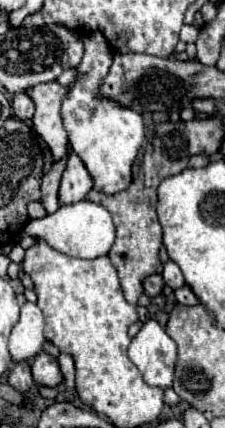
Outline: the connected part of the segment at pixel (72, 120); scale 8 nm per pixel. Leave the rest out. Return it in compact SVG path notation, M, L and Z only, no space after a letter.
M100 30L86 34L84 48L86 52L82 66L78 66L80 78L74 86L70 86L70 94L62 104L64 126L72 150L80 156L94 180L94 188L104 194L116 194L126 190L132 182L132 164L144 142L144 122L138 112L126 110L116 102L106 102L104 98L96 96L102 74L110 70L110 52L104 34Z

